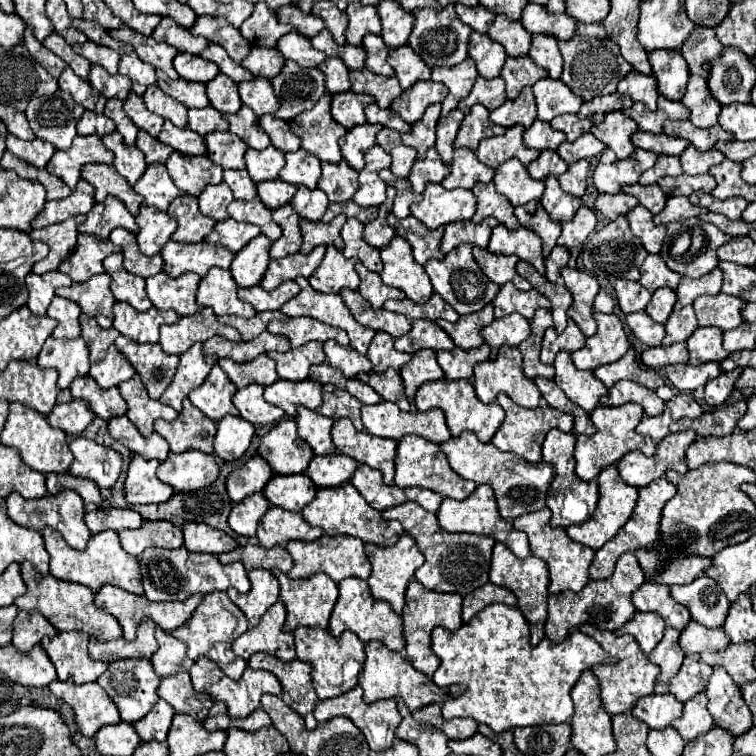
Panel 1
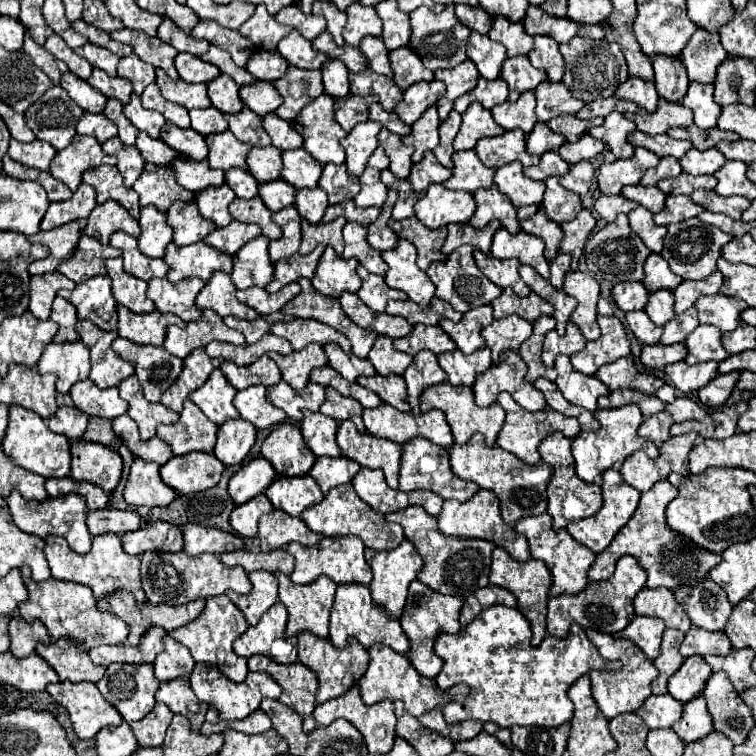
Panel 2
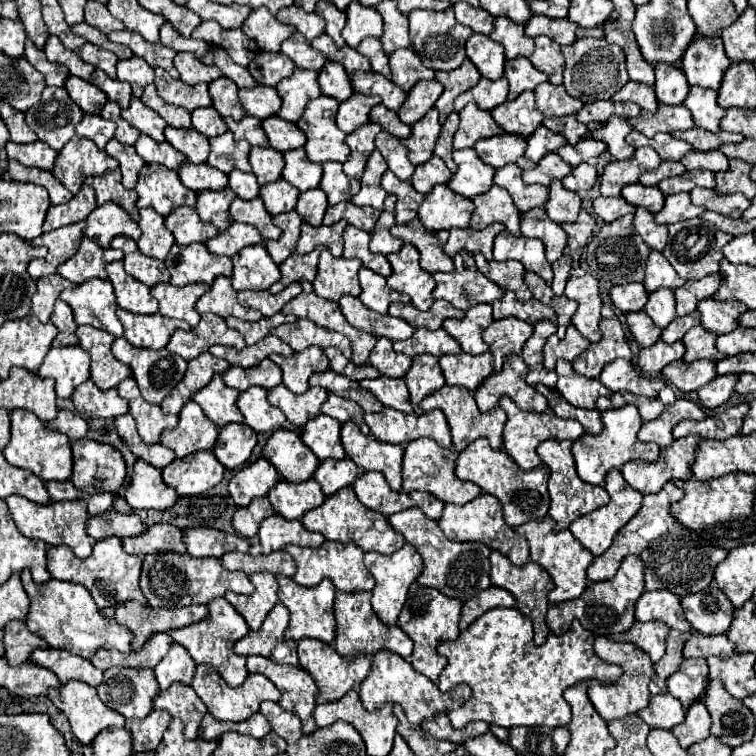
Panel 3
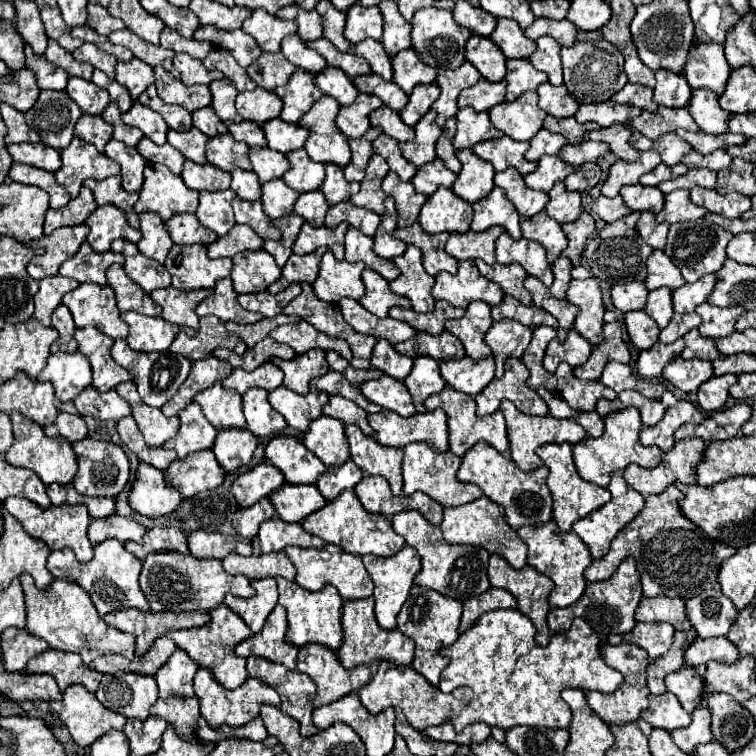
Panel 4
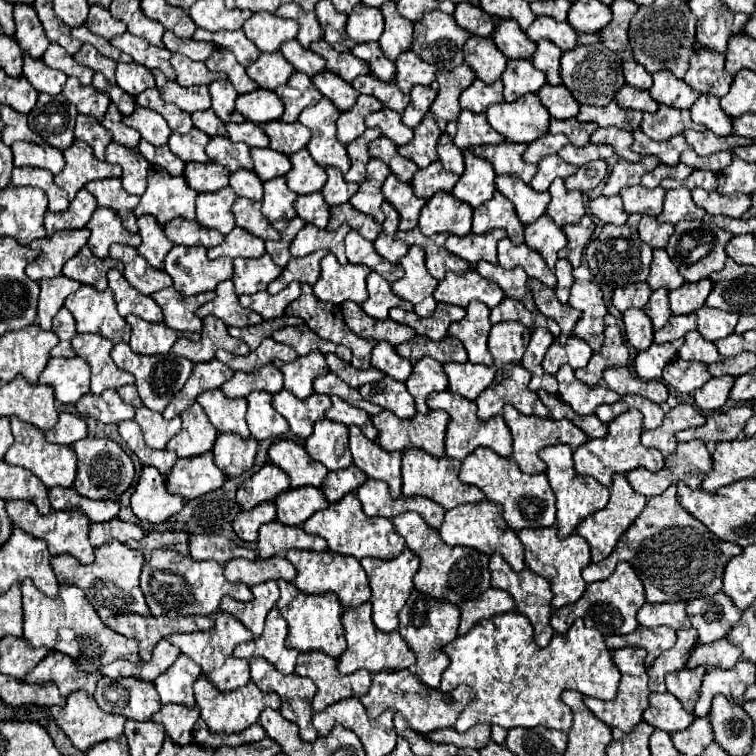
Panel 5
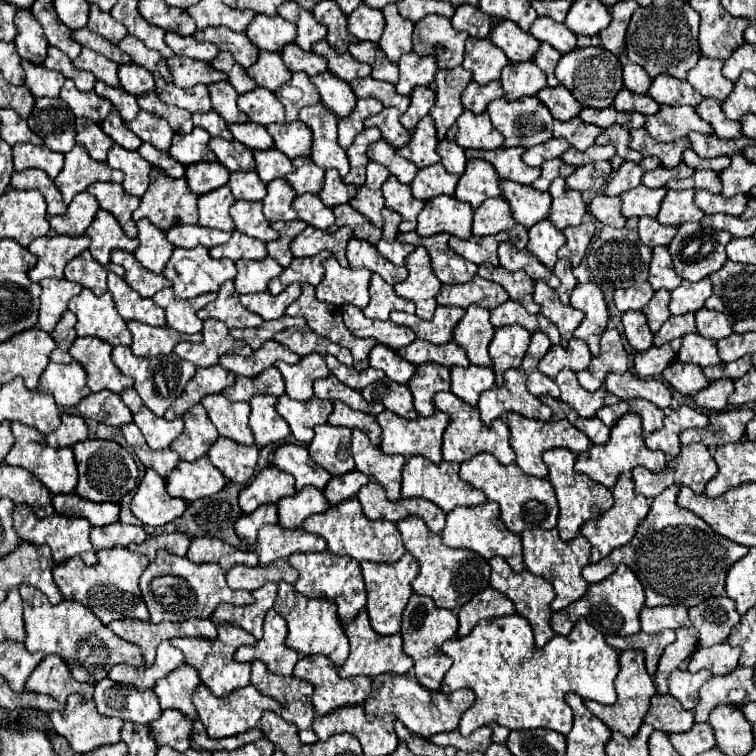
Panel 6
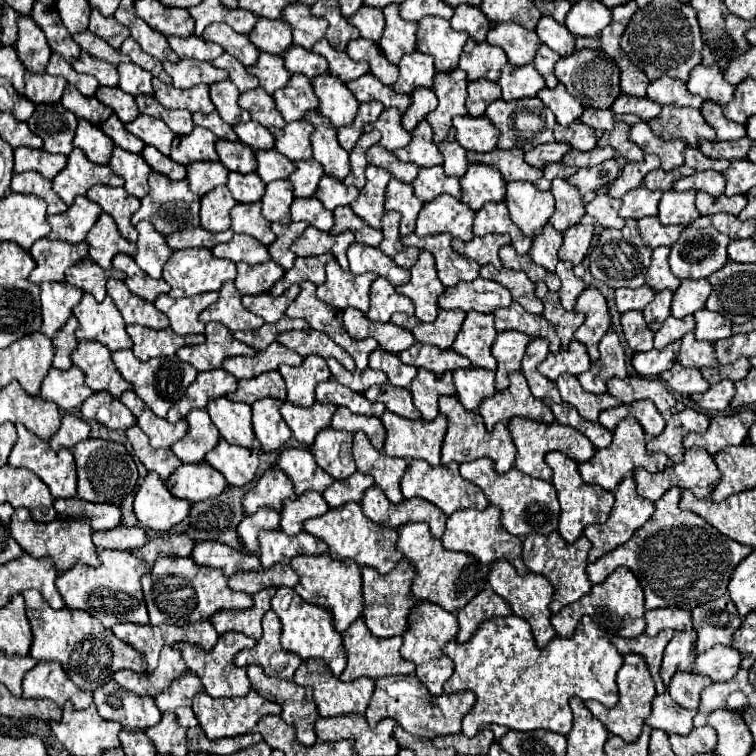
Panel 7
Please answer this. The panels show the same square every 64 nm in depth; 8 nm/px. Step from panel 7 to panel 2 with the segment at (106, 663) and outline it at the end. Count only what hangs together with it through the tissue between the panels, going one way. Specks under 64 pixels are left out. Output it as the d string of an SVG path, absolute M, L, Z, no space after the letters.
M22 566L20 572L22 572L22 580L28 588L28 600L22 604L22 608L18 608L18 612L28 622L40 618L46 624L52 642L56 642L62 636L70 636L70 638L78 640L86 650L90 650L100 644L122 644L126 640L128 626L120 618L112 616L110 612L100 612L96 608L96 600L88 586L76 584L76 582L62 582L56 578L48 578L44 582L34 582L28 566Z

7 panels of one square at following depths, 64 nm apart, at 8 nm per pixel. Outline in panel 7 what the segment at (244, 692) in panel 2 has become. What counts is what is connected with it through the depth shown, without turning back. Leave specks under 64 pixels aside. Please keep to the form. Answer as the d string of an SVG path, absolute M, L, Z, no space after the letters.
M250 690L248 696L240 696L240 698L212 698L208 696L206 692L198 692L194 696L194 714L196 718L200 720L200 726L202 730L206 732L206 736L210 740L218 740L218 738L226 738L226 736L240 736L240 734L248 734L256 728L258 720L266 714L280 714L282 708L280 704L276 702L270 702L270 700L264 700L258 692Z

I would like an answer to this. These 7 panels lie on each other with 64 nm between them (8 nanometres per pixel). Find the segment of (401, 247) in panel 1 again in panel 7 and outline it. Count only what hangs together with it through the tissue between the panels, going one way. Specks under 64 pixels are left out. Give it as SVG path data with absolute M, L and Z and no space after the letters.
M420 250L416 264L410 268L410 274L412 274L410 282L406 282L404 286L398 286L396 290L414 302L418 320L422 322L436 320L436 314L438 314L436 298L444 292L444 286L438 280L434 256L426 250Z

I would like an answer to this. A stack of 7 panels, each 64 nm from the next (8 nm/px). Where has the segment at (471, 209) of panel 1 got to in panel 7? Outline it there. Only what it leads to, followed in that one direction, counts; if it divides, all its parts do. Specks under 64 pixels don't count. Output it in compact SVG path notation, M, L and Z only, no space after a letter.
M438 196L436 200L426 202L424 208L420 210L416 234L430 236L448 232L454 238L468 242L474 238L472 224L474 224L474 212L468 208L468 204L452 196Z

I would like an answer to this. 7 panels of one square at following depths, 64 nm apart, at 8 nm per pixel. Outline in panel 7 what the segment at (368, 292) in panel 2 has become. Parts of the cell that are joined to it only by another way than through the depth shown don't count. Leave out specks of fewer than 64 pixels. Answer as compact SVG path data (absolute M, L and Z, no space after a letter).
M376 278L370 288L370 310L366 312L366 318L374 322L388 322L394 312L414 316L414 304L406 296L398 294L386 278Z

